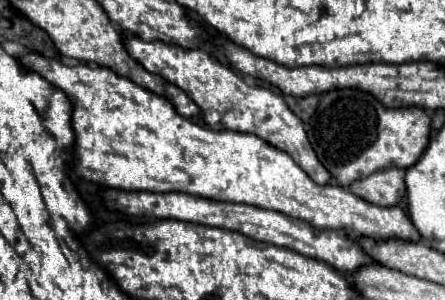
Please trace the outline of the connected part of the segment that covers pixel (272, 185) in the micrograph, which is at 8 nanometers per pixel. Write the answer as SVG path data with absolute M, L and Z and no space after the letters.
M38 53L20 57L20 63L26 69L40 73L46 81L52 81L52 85L62 89L72 99L74 103L72 127L76 135L72 167L74 173L86 181L94 181L122 191L150 191L150 193L180 191L194 197L208 197L212 201L246 203L246 205L280 211L288 217L302 219L316 229L344 231L350 239L370 237L374 241L388 241L388 239L400 239L412 243L422 241L420 233L414 229L412 221L400 207L372 205L336 183L318 185L292 161L292 157L286 151L280 151L270 143L266 143L264 139L250 133L228 131L228 129L224 131L204 129L188 121L186 117L180 117L174 105L166 97L160 97L136 85L134 81L116 75L112 69L90 67L86 63L68 67L60 59L50 59Z

